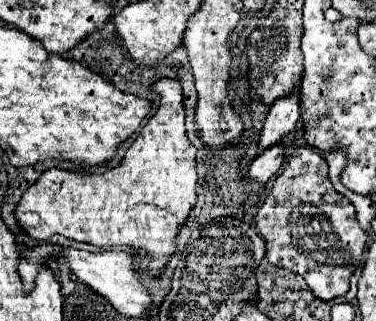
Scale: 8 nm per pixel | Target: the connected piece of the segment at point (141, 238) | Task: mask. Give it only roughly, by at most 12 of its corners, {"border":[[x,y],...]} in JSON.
{"border":[[182,87],[106,173],[46,169],[16,205],[36,241],[134,247],[160,275],[196,203]]}

